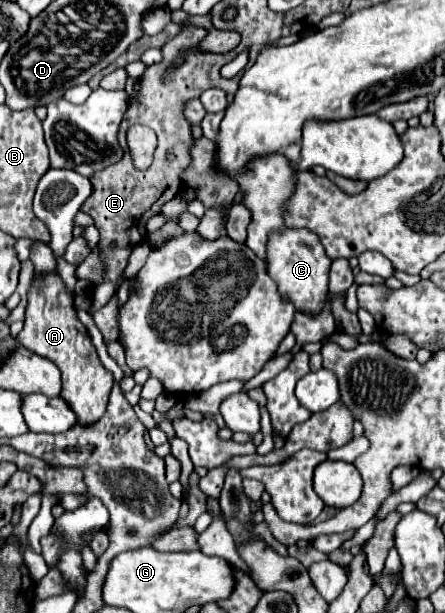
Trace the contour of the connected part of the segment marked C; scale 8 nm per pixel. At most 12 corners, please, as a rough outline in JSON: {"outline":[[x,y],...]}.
{"outline":[[277,229],[267,271],[299,311],[323,307],[331,259],[309,229]]}

